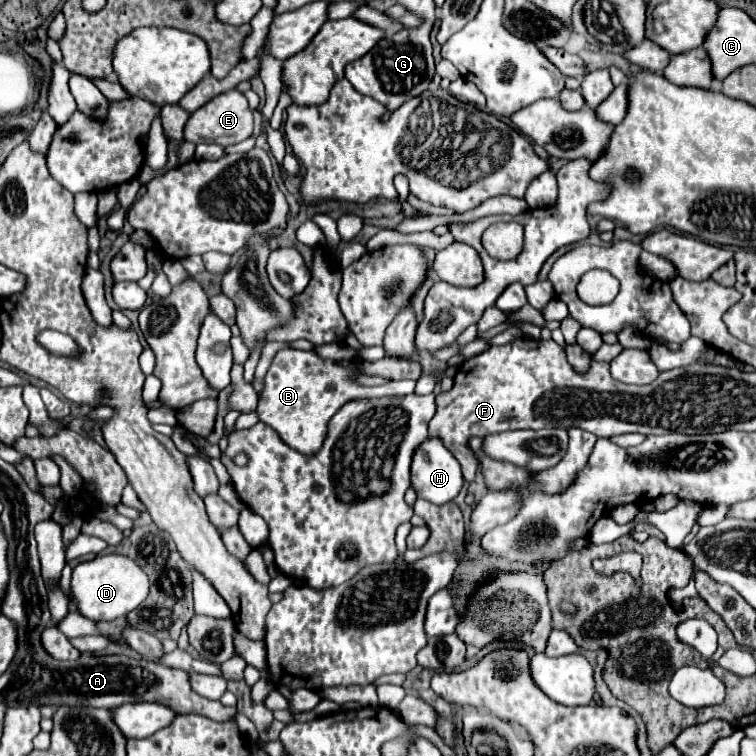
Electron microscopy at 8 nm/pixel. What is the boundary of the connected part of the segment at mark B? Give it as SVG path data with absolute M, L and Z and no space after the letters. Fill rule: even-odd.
M282 348L264 378L262 398L258 402L258 418L272 426L286 444L302 454L314 454L320 450L326 438L326 426L332 414L348 400L356 398L382 398L382 396L402 396L414 392L414 380L388 382L384 386L360 386L350 380L352 372L348 368L336 366L332 360L322 360L314 352L302 352L292 348Z

